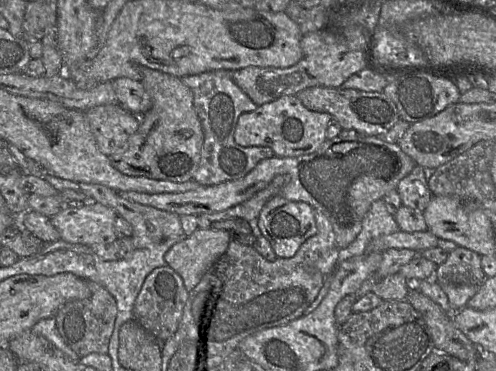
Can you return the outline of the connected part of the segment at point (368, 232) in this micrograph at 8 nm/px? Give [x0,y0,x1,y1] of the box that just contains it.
[337,199,399,266]

